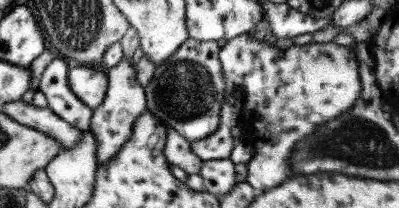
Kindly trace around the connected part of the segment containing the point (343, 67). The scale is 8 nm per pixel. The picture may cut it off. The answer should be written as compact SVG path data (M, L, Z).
M264 16L253 29L228 40L218 54L224 93L242 92L242 107L235 125L243 133L242 141L252 146L252 157L245 164L245 181L256 192L296 176L288 165L288 158L294 144L310 136L312 126L306 121L309 113L318 114L322 122L340 117L351 110L361 90L358 62L351 47L312 42L277 50L275 45L250 35L256 28L264 28L265 20Z

